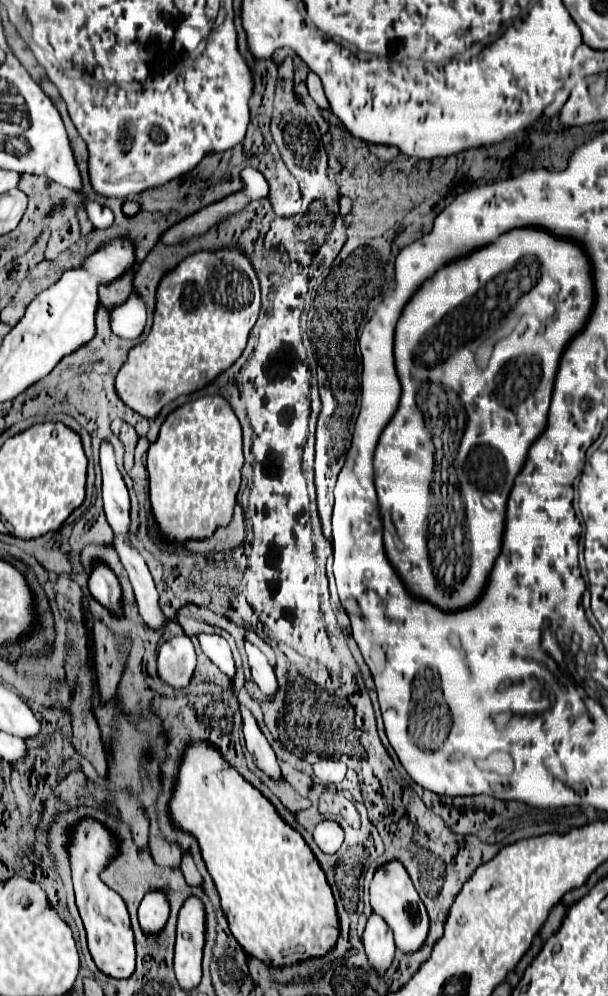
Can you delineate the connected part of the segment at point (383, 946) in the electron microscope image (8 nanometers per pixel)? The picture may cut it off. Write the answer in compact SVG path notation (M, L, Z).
M371 913L363 931L363 945L367 951L367 957L375 971L385 973L385 969L393 961L395 953L395 943L393 943L393 933L385 919L377 913Z

